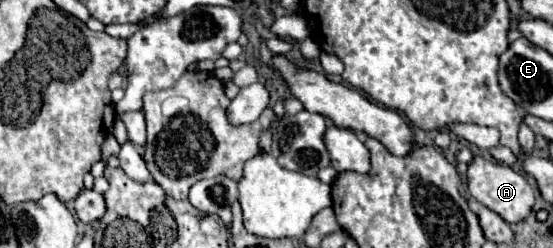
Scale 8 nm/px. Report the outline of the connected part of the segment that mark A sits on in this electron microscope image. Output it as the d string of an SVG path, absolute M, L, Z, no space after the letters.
M474 156L474 160L468 164L466 176L468 176L468 190L470 190L470 194L478 202L488 206L496 214L500 214L506 222L510 222L510 224L520 222L532 212L534 190L528 184L528 180L522 174L514 172L510 166L500 164L496 160L488 160L484 156Z

